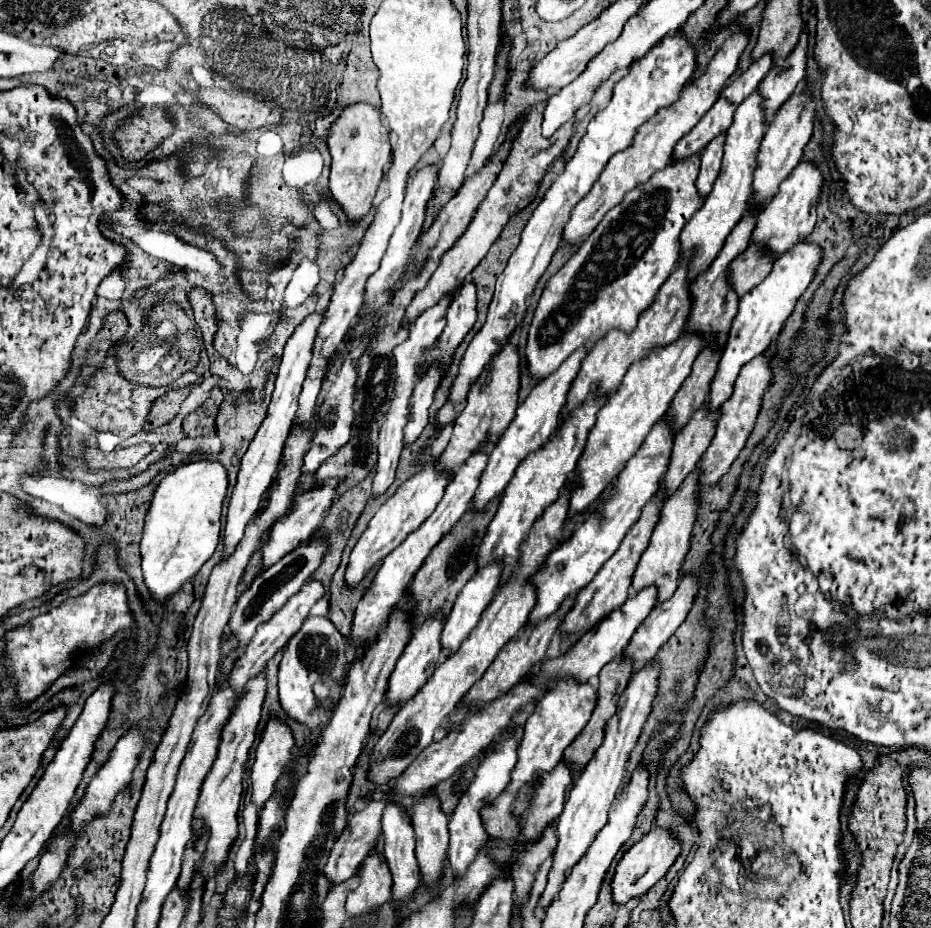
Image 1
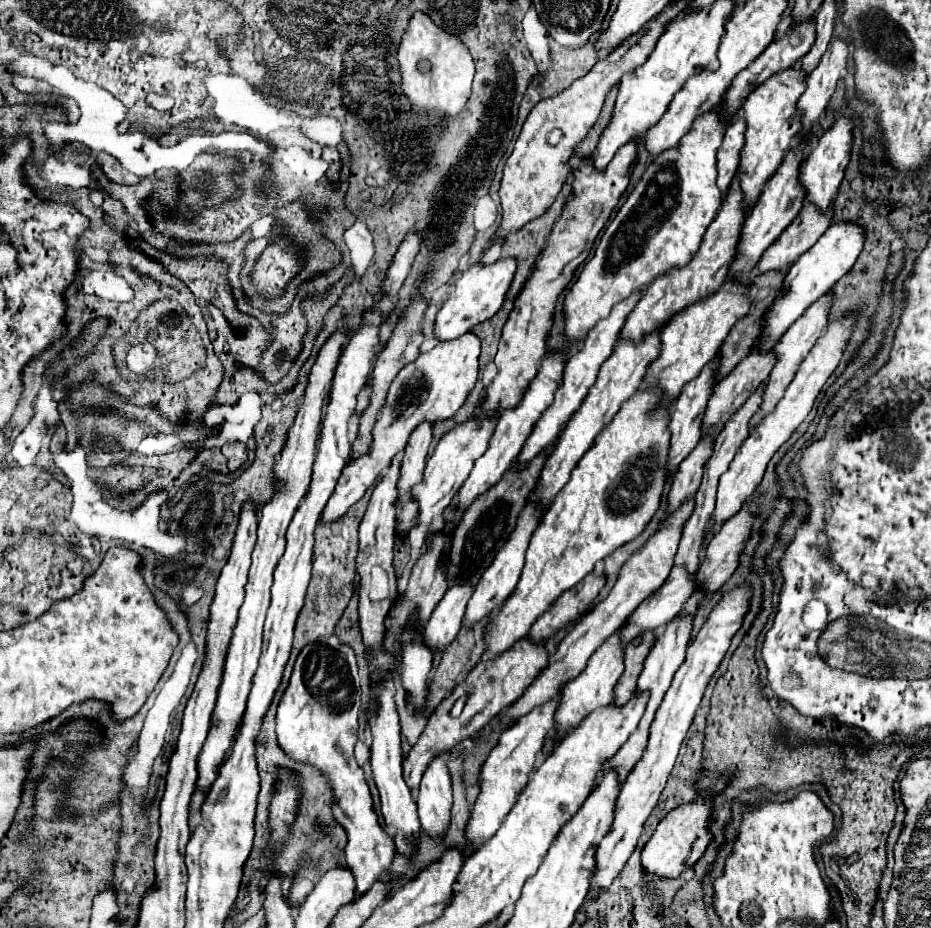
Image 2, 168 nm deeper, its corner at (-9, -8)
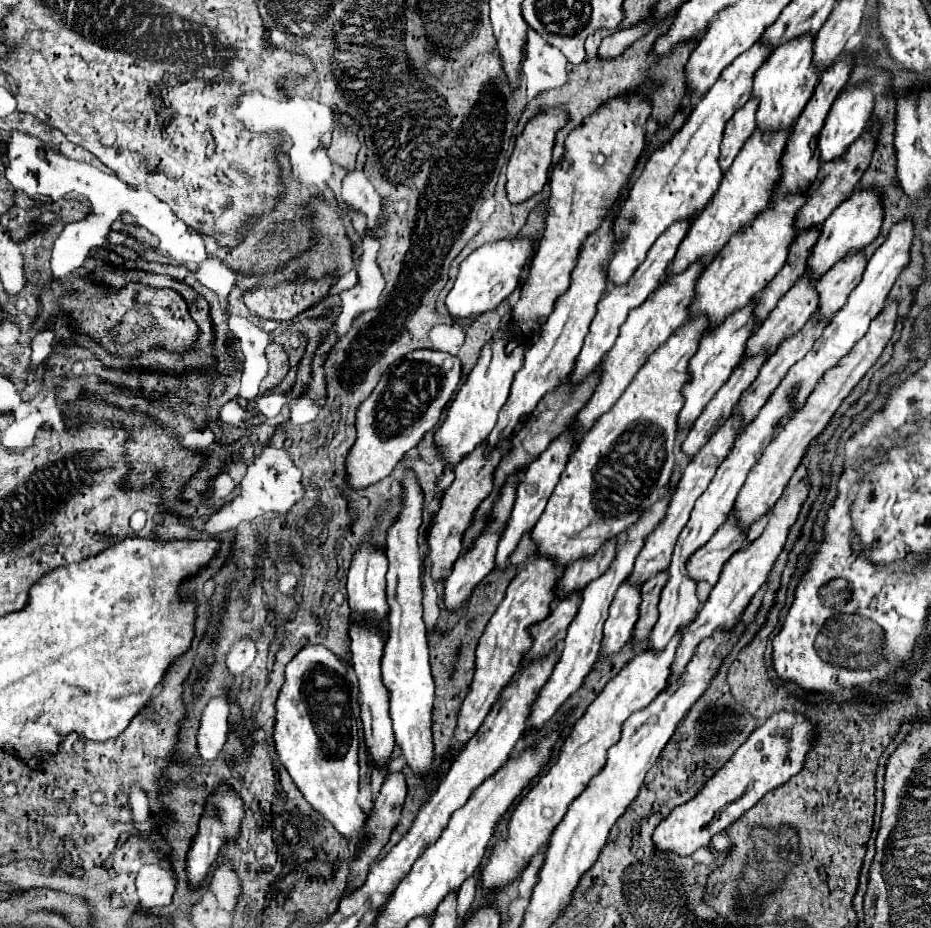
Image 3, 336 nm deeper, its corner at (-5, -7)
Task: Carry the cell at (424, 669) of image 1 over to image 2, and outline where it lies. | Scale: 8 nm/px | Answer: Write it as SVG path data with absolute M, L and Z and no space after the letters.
M453 585L447 589L439 605L435 607L431 619L423 627L425 641L431 649L449 645L461 629L461 621L465 615L465 607L469 597L473 595L471 585Z

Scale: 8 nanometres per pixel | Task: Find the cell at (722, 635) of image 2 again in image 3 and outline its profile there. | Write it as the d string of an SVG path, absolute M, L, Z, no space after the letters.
M801 480L801 482L797 482L795 486L787 486L785 498L781 498L781 500L773 506L769 524L767 524L767 528L763 530L763 534L761 534L747 550L733 554L733 556L725 562L723 572L721 572L717 584L713 586L709 600L703 604L703 608L699 610L697 618L687 626L687 630L685 630L685 634L683 634L683 638L681 638L681 644L679 644L679 648L677 648L677 656L675 656L675 662L673 662L673 668L671 668L671 678L669 678L669 682L673 682L673 678L677 678L677 676L683 676L685 664L691 660L693 652L697 652L697 644L701 644L701 640L713 636L715 630L729 632L729 628L733 628L733 626L739 622L743 610L747 608L747 604L751 602L751 598L755 596L755 592L765 584L767 574L769 574L773 562L777 560L777 556L779 556L779 552L781 552L781 548L783 548L783 544L785 544L787 532L789 532L791 524L797 520L797 514L799 514L799 510L801 510L801 504L803 504L803 500L807 498L807 490L809 490L807 480Z

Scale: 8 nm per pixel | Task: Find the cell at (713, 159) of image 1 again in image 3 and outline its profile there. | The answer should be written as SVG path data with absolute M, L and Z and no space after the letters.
M751 98L727 122L723 142L721 142L721 156L719 156L719 166L721 166L723 172L729 170L735 156L743 148L745 140L755 132L755 110L757 110L757 100Z

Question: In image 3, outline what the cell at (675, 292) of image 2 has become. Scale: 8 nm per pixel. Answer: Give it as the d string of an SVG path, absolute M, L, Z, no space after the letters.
M759 130L753 132L753 136L745 142L741 152L737 154L729 172L725 172L721 186L717 194L713 196L711 204L693 220L685 240L681 242L681 248L677 250L677 256L673 258L673 264L669 264L669 268L665 270L663 280L675 274L681 274L681 270L693 262L707 264L715 260L717 254L725 248L725 244L729 244L729 240L737 232L743 232L757 218L757 214L761 214L763 208L771 204L769 200L773 196L773 184L777 182L777 176L781 174L781 168L777 164L787 144L787 136L789 136L789 130L775 134L771 136L769 142L765 142Z

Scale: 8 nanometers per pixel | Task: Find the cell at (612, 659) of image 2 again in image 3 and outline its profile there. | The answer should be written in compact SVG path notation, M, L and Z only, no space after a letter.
M621 584L611 608L609 618L603 626L603 640L601 640L601 658L611 658L629 642L633 626L637 622L637 608L639 608L639 588L633 588L629 584Z

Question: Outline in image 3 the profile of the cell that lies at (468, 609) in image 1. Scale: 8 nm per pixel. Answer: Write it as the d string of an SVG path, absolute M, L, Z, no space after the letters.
M571 430L563 432L561 436L557 436L557 440L553 440L551 446L549 446L533 464L529 464L529 468L523 472L521 482L519 482L519 486L517 486L517 498L515 498L515 504L513 504L511 518L509 518L509 522L507 522L503 534L501 534L499 546L497 546L495 568L503 570L503 568L509 566L509 556L515 552L521 536L523 536L525 532L529 532L529 530L537 524L541 512L545 510L545 504L547 504L549 496L553 494L553 490L555 490L555 486L557 486L557 482L559 482L559 476L561 476L561 472L563 472L563 468L565 468L565 464L567 464L567 460L569 460L569 454L573 452L573 446L571 446L571 444L573 444L573 438L571 438L569 432L571 432Z

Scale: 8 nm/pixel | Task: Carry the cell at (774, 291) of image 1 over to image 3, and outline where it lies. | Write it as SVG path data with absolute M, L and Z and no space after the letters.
M877 190L855 192L839 208L835 208L835 212L823 222L819 240L811 248L807 268L805 268L805 276L809 278L809 282L817 282L825 272L829 272L829 268L833 268L833 264L841 262L845 256L849 256L853 252L859 252L867 244L871 244L877 238L881 222L883 222L883 212L881 210L883 210L883 206L881 206L881 200L877 196Z

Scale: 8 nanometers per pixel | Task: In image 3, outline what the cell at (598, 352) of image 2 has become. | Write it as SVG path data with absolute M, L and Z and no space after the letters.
M687 220L673 224L673 226L671 226L665 234L661 234L661 236L657 238L657 242L651 246L651 250L649 250L649 254L647 254L647 260L637 268L637 272L633 274L633 278L631 278L625 286L615 286L605 298L599 300L599 304L597 304L597 314L595 314L595 318L593 318L593 322L591 322L591 326L589 326L589 332L587 332L587 336L585 336L585 346L583 346L581 354L577 356L577 360L575 360L573 372L569 374L569 382L571 382L573 386L581 384L589 374L595 372L595 368L601 364L605 352L609 352L609 348L615 344L617 334L619 334L619 328L621 328L621 324L627 320L629 312L631 312L633 308L641 306L641 304L649 298L649 294L659 286L661 276L663 276L667 264L673 260L673 256L675 256L675 252L677 252L677 246L679 246L681 240L685 238L689 226L691 226L691 224L689 224Z

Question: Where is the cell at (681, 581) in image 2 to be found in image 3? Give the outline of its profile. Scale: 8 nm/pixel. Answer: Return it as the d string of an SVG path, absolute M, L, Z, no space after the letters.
M727 520L711 540L701 546L685 564L687 576L695 582L709 582L711 586L717 582L723 564L731 558L733 552L739 550L745 540L745 532L741 532L731 520Z

